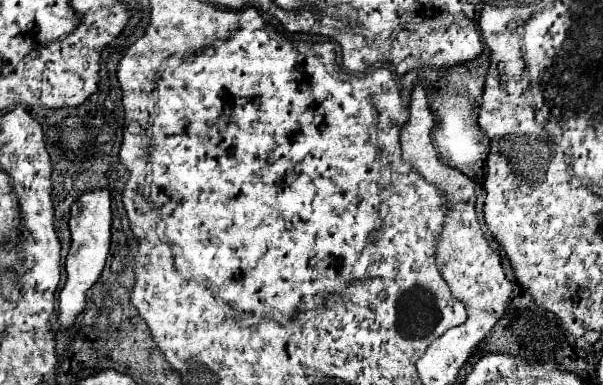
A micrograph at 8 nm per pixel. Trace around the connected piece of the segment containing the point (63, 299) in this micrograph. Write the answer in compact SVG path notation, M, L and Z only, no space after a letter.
M110 187L86 191L80 195L70 211L70 233L72 233L72 245L66 255L66 283L58 295L60 309L58 309L58 323L62 329L68 329L74 325L80 311L86 307L86 291L98 281L110 247L110 223L112 223L112 211L110 211Z

